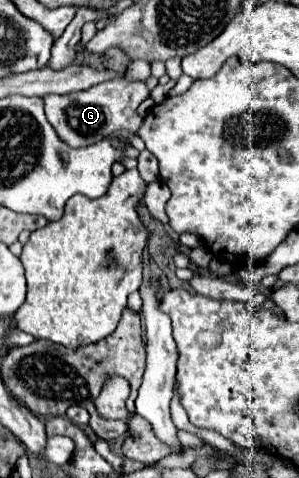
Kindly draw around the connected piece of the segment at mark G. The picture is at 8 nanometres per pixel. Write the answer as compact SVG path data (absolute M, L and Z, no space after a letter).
M119 77L117 81L107 81L93 85L85 91L67 93L67 95L45 95L45 113L49 123L55 127L57 135L71 147L85 147L95 141L101 141L107 135L117 131L137 133L143 123L143 117L137 115L139 103L149 95L149 89L143 81L127 81Z

